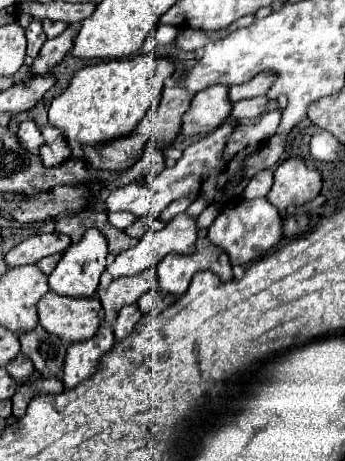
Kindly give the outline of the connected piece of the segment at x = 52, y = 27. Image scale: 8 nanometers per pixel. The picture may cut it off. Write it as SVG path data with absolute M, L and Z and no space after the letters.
M44 19L44 21L42 21L42 27L44 27L46 37L52 39L52 37L58 37L58 33L62 33L68 25L62 23L62 21L50 21L50 19Z

